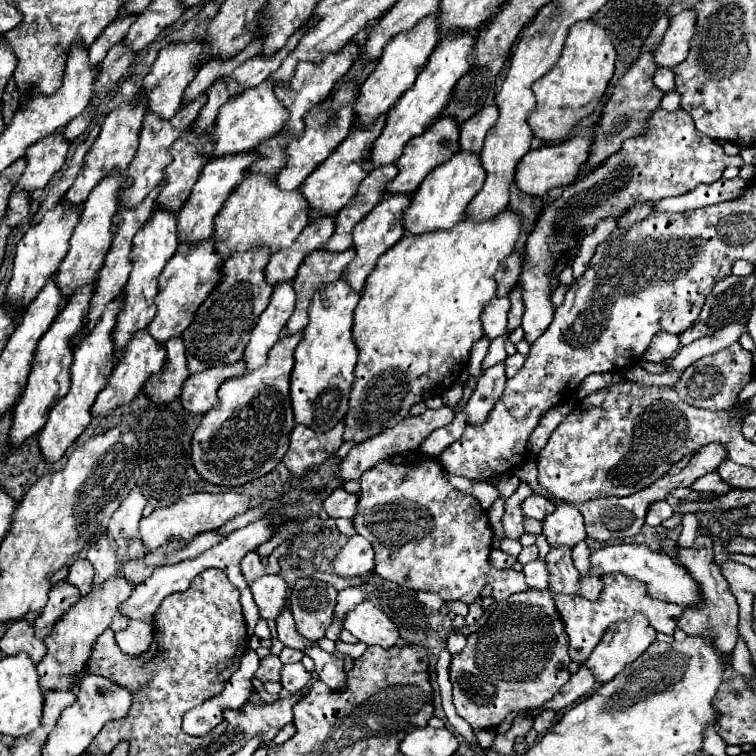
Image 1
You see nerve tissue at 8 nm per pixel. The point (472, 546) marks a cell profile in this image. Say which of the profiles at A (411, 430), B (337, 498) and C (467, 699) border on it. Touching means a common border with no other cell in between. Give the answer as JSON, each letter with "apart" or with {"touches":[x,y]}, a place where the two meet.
{"A":{"touches":[387,456]},"B":{"touches":[356,507]},"C":{"touches":[511,595]}}

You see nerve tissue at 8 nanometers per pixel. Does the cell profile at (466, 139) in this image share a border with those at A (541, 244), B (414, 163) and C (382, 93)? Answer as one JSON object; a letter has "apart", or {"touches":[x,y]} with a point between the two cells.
{"A":"apart","B":{"touches":[458,137]},"C":"apart"}

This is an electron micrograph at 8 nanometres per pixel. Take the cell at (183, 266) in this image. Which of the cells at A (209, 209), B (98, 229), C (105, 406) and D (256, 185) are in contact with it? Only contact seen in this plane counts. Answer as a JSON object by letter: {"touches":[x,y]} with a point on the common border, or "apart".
{"A":{"touches":[196,243]},"B":"apart","C":{"touches":[154,338]},"D":{"touches":[215,249]}}

